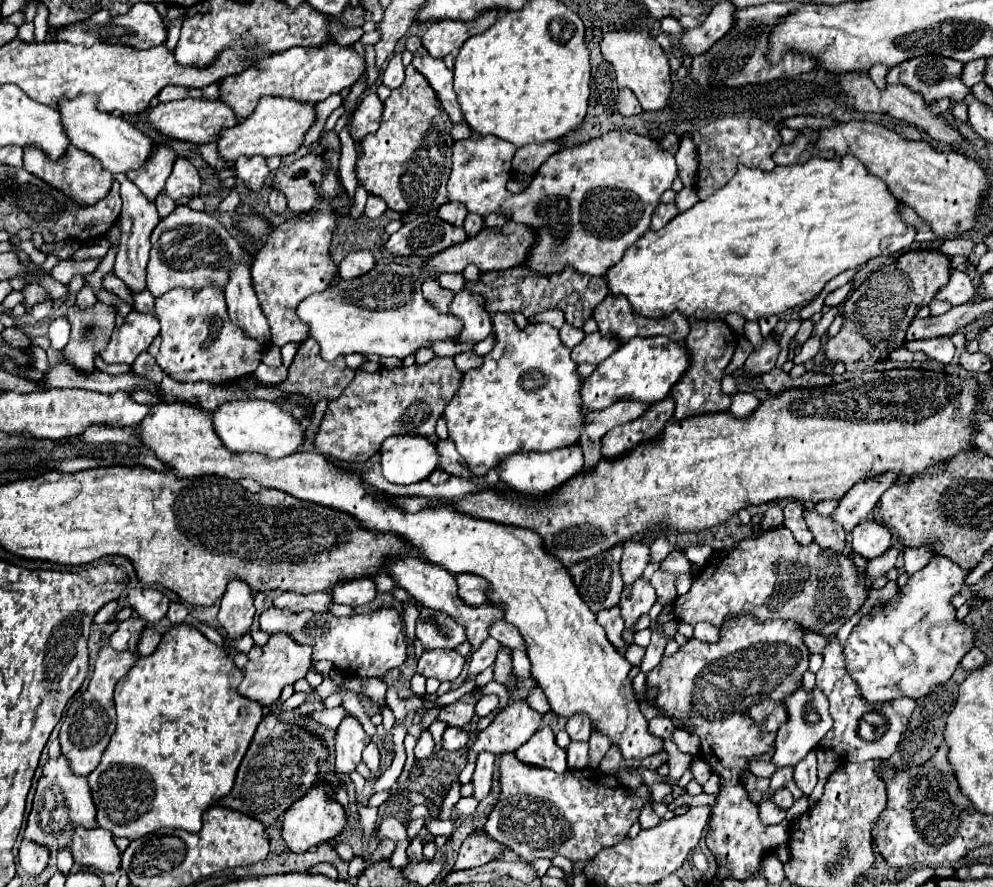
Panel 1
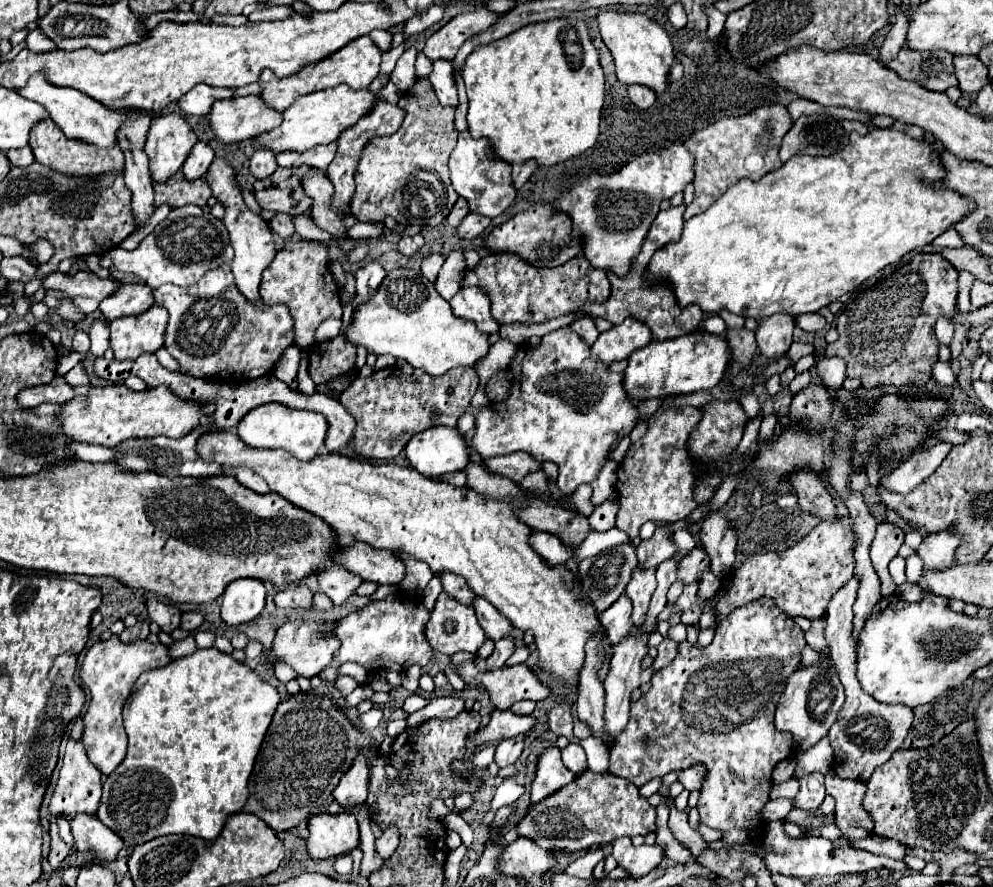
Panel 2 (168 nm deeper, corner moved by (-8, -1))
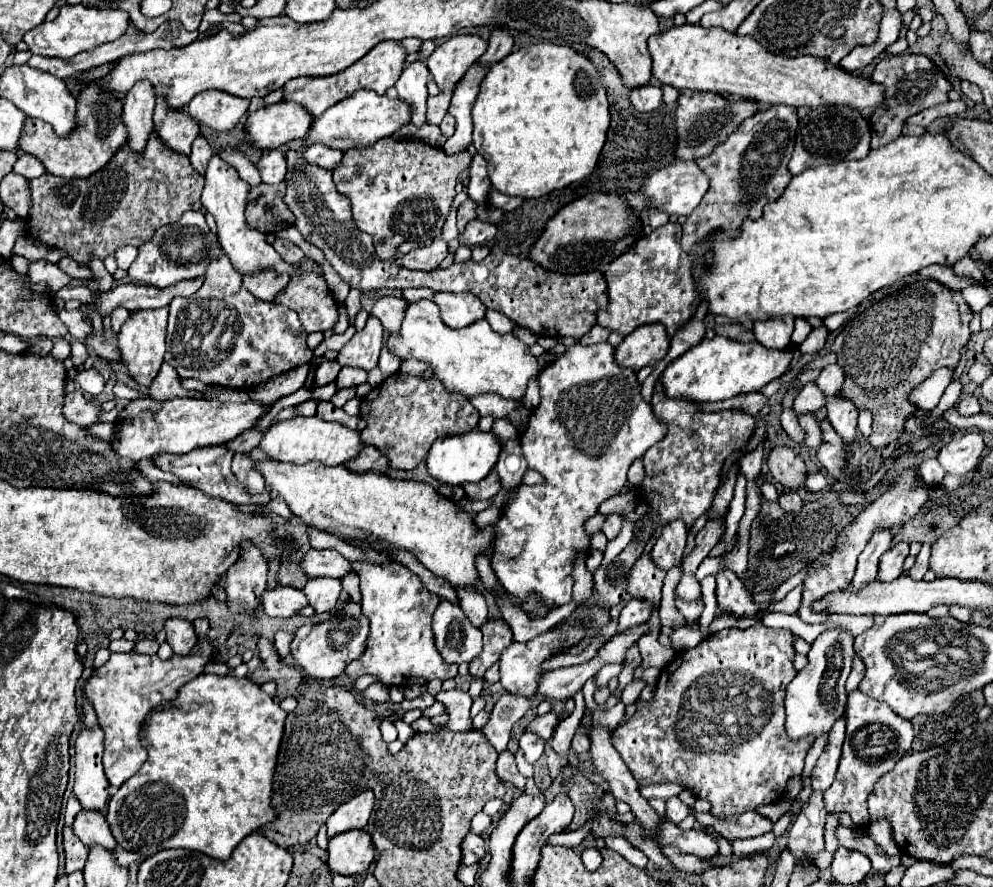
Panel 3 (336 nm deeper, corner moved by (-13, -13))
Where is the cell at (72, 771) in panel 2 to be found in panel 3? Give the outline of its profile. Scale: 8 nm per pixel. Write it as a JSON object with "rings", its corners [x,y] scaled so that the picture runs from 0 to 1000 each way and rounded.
{"rings":[[[83,821],[77,839],[77,879],[75,879],[75,900],[79,900],[85,913],[105,913],[109,902],[109,882],[103,868],[103,823]]]}

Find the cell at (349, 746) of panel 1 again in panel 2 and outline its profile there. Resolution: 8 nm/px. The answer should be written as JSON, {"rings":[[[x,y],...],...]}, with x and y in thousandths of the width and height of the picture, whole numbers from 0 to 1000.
{"rings":[[[360,852],[351,870],[343,877],[341,886],[335,891],[335,902],[351,913],[368,909],[370,902],[370,879],[372,879],[372,864],[368,852]]]}

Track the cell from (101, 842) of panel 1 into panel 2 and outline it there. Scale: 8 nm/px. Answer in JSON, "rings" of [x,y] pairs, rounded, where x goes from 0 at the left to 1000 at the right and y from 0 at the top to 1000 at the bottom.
{"rings":[[[76,918],[72,924],[72,940],[78,958],[94,958],[100,970],[116,970],[124,956],[124,947],[110,936],[96,918]]]}

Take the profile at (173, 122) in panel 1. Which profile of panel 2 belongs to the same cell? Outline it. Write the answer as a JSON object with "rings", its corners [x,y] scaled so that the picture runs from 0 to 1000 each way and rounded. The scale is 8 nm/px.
{"rings":[[[261,108],[219,113],[210,129],[212,144],[223,160],[235,162],[267,151],[283,140],[283,126],[267,120]]]}

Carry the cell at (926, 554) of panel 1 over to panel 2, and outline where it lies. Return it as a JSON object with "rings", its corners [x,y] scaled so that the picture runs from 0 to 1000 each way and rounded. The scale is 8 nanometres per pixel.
{"rings":[[[960,595],[946,598],[930,607],[923,625],[930,629],[934,643],[952,643],[962,636],[962,620],[966,613],[968,607],[960,600]]]}

